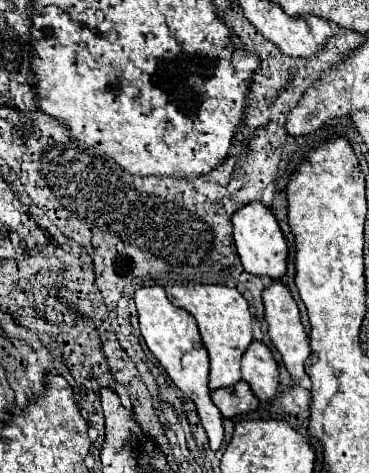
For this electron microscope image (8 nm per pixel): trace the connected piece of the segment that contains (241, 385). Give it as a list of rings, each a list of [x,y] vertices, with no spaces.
[[[240,380],[232,388],[218,388],[212,392],[212,402],[218,406],[224,418],[232,418],[236,414],[246,414],[258,408],[258,398],[252,392],[250,384]]]

